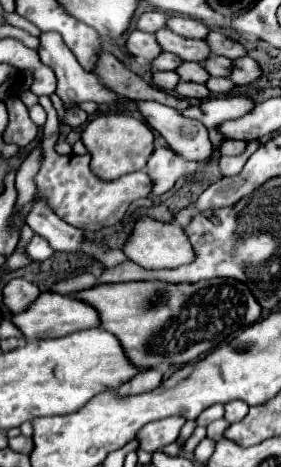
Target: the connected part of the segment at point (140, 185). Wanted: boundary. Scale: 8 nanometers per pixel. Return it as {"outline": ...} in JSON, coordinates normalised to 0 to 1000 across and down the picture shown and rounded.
{"outline":[[[157,285],[149,293],[149,340],[142,340],[142,362],[121,379],[121,396],[128,396],[128,426],[157,426],[164,439],[214,465],[228,469],[235,478],[263,482],[263,486],[285,486],[292,495],[349,495],[377,482],[406,482],[420,478],[448,448],[463,443],[463,435],[477,426],[505,426],[505,422],[527,422],[541,413],[541,383],[527,379],[520,366],[484,366],[484,370],[456,370],[456,375],[434,375],[406,388],[363,388],[349,383],[327,362],[320,362],[320,332],[206,332],[192,323],[192,306],[199,298],[178,298],[178,285]]]}

